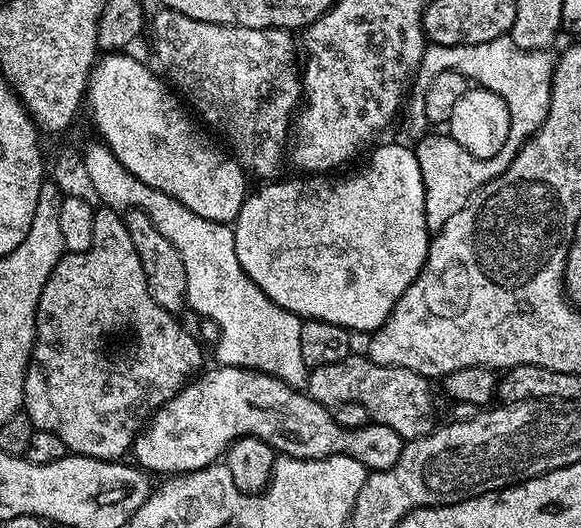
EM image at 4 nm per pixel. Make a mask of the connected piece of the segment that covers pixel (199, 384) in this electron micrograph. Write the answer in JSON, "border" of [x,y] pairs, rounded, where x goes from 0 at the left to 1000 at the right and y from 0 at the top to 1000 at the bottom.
{"border":[[[348,705],[322,723],[305,750],[265,778],[231,833],[227,867],[260,900],[312,902],[370,881],[387,862],[391,845],[410,830],[444,830],[470,845],[480,862],[496,867],[597,860],[637,894],[675,886],[675,879],[688,871],[695,843],[695,831],[675,818],[675,811],[642,795],[611,814],[596,814],[585,803],[478,807],[478,784],[472,784],[472,777],[458,777],[458,761],[444,761],[444,769],[430,769],[430,761],[375,761],[375,739],[361,739],[361,716]]]}

